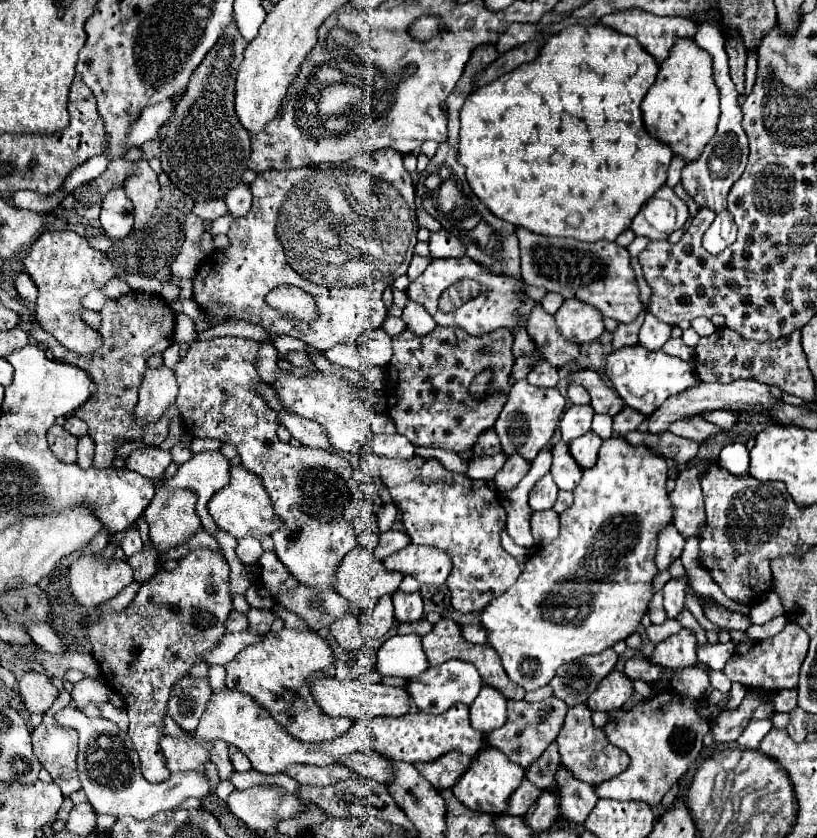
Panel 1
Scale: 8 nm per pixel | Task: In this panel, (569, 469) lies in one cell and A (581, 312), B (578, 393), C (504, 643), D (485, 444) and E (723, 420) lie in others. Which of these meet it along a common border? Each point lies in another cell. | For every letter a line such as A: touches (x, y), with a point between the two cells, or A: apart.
A: apart
B: apart
C: touches (578, 480)
D: apart
E: apart

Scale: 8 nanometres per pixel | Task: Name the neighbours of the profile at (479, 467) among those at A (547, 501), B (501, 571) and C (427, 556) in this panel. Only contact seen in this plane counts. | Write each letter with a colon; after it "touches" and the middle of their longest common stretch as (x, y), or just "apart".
A: apart
B: touches (474, 478)
C: apart

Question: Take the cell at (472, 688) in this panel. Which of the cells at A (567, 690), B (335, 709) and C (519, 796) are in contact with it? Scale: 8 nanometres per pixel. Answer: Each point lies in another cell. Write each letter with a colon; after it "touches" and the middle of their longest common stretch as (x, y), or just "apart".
A: apart
B: touches (409, 696)
C: apart

